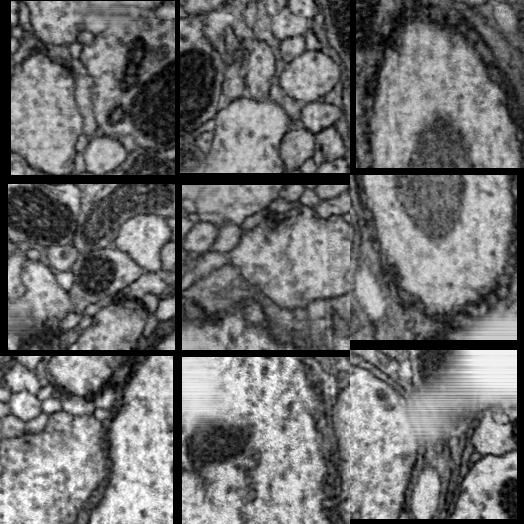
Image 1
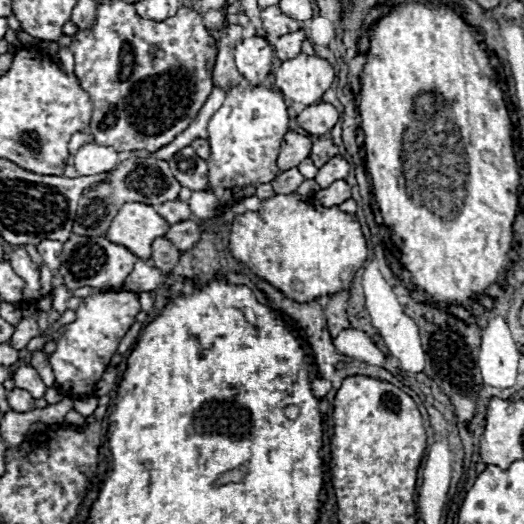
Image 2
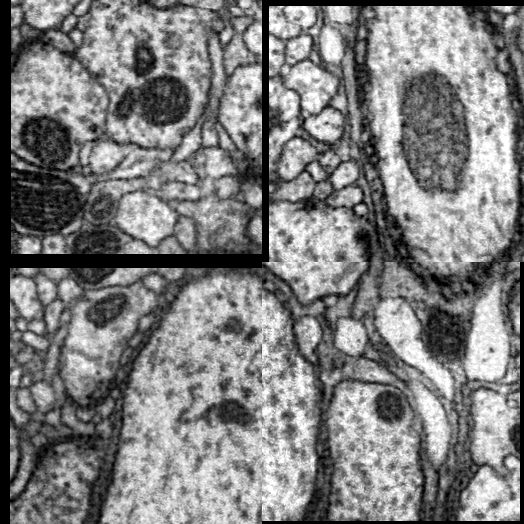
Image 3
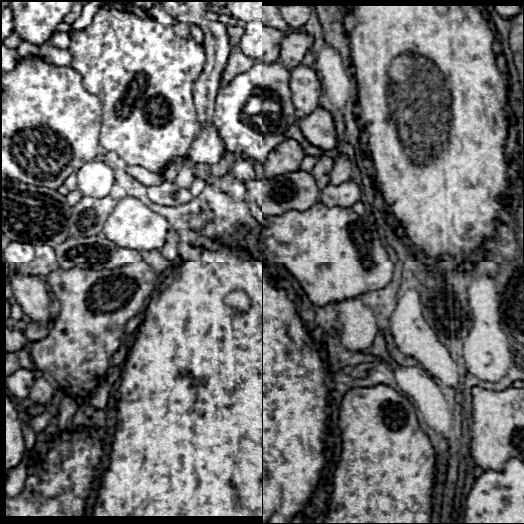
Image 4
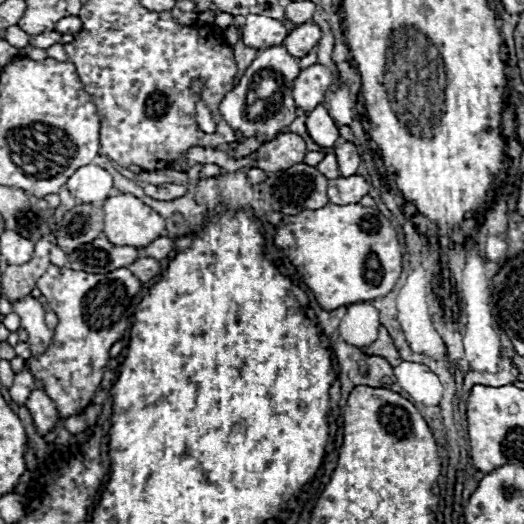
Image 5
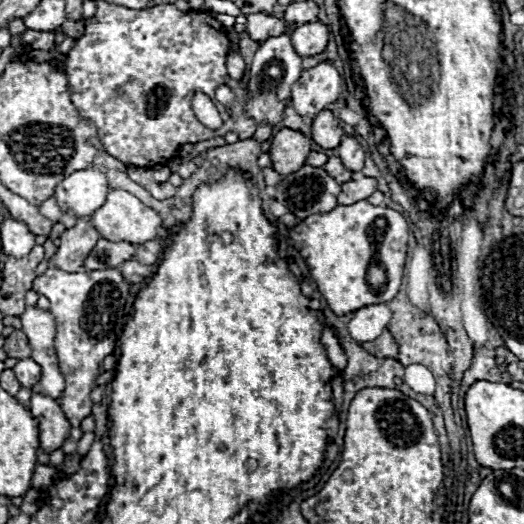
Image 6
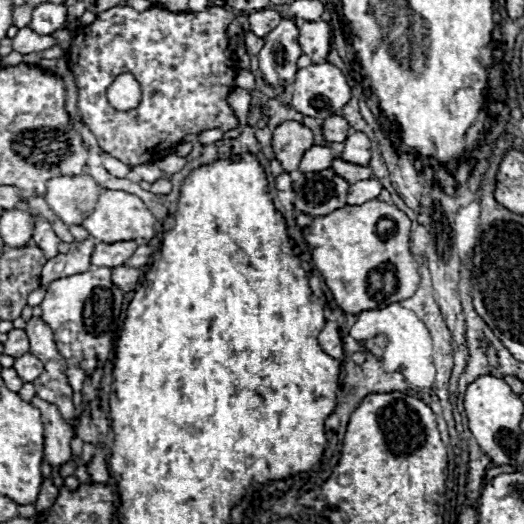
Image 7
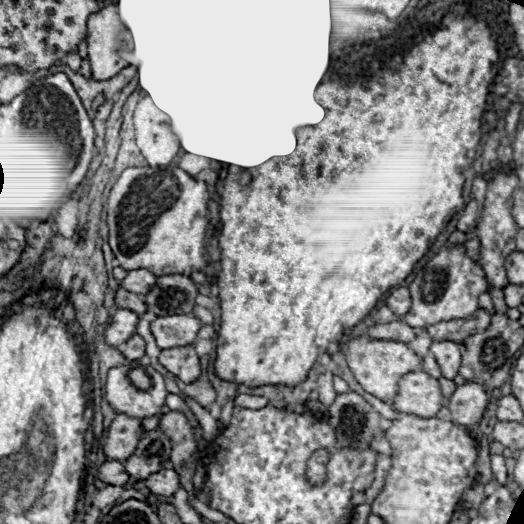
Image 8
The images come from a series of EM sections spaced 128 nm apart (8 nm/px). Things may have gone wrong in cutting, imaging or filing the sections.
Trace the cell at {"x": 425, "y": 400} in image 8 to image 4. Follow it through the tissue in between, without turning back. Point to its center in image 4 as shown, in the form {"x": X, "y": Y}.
{"x": 95, "y": 180}

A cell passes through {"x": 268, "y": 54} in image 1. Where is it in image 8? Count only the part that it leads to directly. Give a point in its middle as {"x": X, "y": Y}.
{"x": 165, "y": 482}

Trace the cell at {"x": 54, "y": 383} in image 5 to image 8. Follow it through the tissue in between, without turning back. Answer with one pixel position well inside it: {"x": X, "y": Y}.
{"x": 448, "y": 287}

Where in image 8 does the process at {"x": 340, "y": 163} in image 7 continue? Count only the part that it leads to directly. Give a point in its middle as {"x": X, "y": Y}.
{"x": 124, "y": 298}

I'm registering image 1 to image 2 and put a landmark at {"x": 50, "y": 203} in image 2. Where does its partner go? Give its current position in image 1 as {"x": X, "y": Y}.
{"x": 57, "y": 211}

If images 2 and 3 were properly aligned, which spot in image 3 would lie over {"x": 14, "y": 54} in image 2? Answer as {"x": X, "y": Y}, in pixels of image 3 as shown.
{"x": 24, "y": 45}

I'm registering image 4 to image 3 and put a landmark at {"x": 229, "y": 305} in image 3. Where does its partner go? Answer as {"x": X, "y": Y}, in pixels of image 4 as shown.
{"x": 226, "y": 292}

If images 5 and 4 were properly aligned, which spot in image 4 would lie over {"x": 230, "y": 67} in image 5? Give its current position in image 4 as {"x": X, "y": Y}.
{"x": 232, "y": 69}

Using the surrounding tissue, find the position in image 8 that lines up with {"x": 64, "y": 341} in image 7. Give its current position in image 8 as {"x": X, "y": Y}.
{"x": 475, "y": 271}

